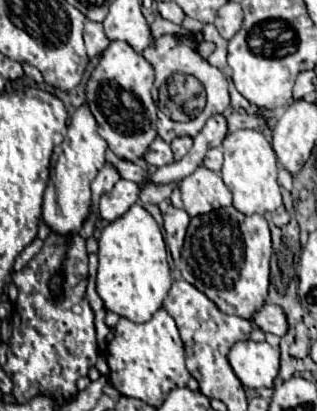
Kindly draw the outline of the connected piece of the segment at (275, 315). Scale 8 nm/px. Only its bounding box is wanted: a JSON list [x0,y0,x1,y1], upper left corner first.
[255,303,289,337]

